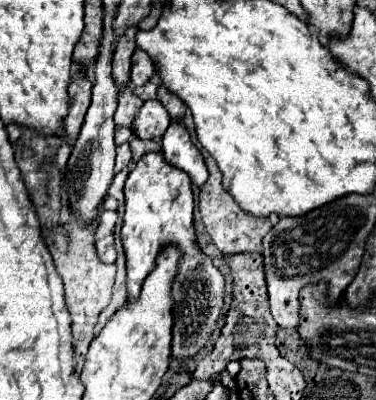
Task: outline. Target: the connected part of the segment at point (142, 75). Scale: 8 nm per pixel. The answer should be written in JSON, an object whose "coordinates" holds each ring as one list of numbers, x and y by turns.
{"coordinates":[[136,48,134,54,132,54,132,68,130,68,132,84,134,86,144,86,152,78,154,72,156,72,156,68,154,68,152,58,144,50]]}

